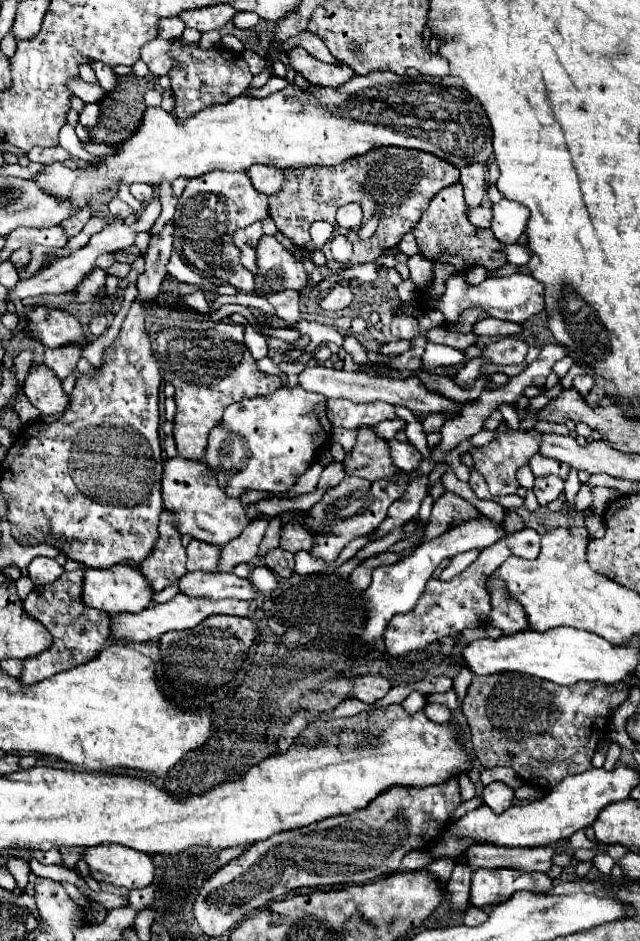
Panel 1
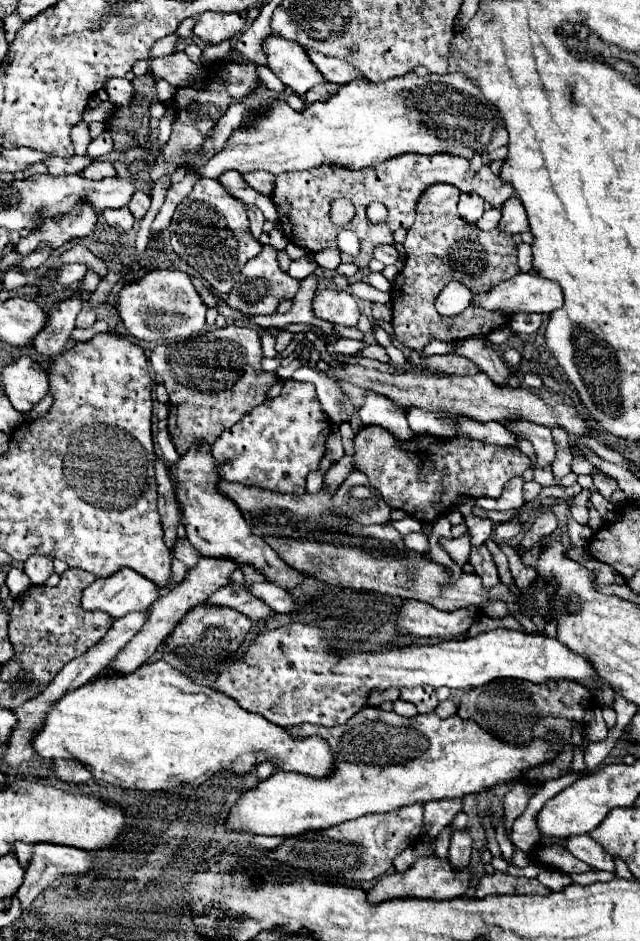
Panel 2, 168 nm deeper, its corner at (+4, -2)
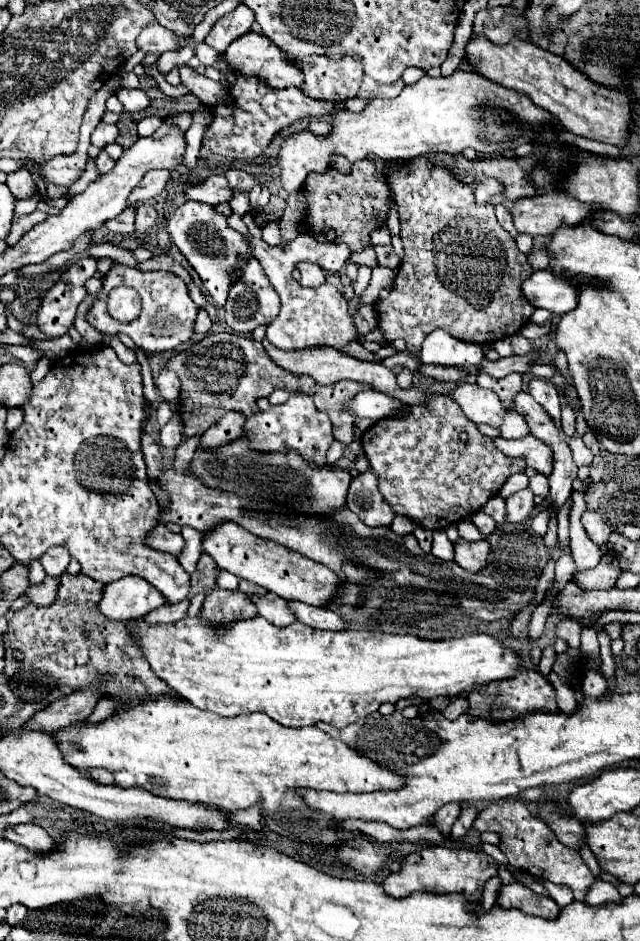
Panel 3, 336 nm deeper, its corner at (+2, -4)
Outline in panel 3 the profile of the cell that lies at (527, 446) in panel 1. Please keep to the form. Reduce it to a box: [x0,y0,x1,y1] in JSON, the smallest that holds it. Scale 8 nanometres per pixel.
[361,394,525,530]

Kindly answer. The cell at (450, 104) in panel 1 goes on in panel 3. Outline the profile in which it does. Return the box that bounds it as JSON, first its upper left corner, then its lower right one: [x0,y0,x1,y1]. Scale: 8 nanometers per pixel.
[277,70,561,194]

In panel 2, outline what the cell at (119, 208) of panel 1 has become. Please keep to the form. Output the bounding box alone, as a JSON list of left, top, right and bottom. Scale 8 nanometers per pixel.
[103,206,135,234]

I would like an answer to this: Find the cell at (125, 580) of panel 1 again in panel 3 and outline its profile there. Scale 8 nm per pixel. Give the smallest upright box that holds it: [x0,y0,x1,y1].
[99,576,167,622]

